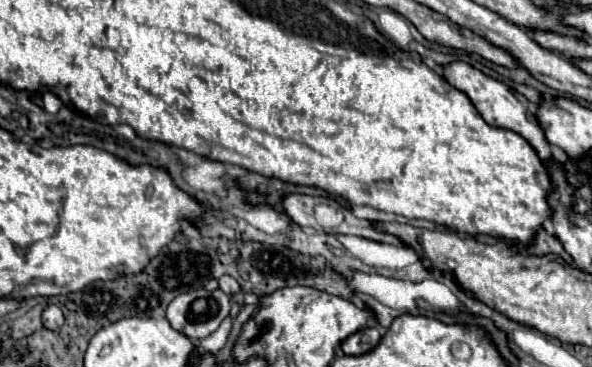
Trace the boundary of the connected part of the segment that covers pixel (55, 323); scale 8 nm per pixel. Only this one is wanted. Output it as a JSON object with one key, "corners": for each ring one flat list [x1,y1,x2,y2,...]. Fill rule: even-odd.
{"corners":[[47,305,47,309,43,311,43,327,47,329,59,329,63,325,63,313,57,305]]}

